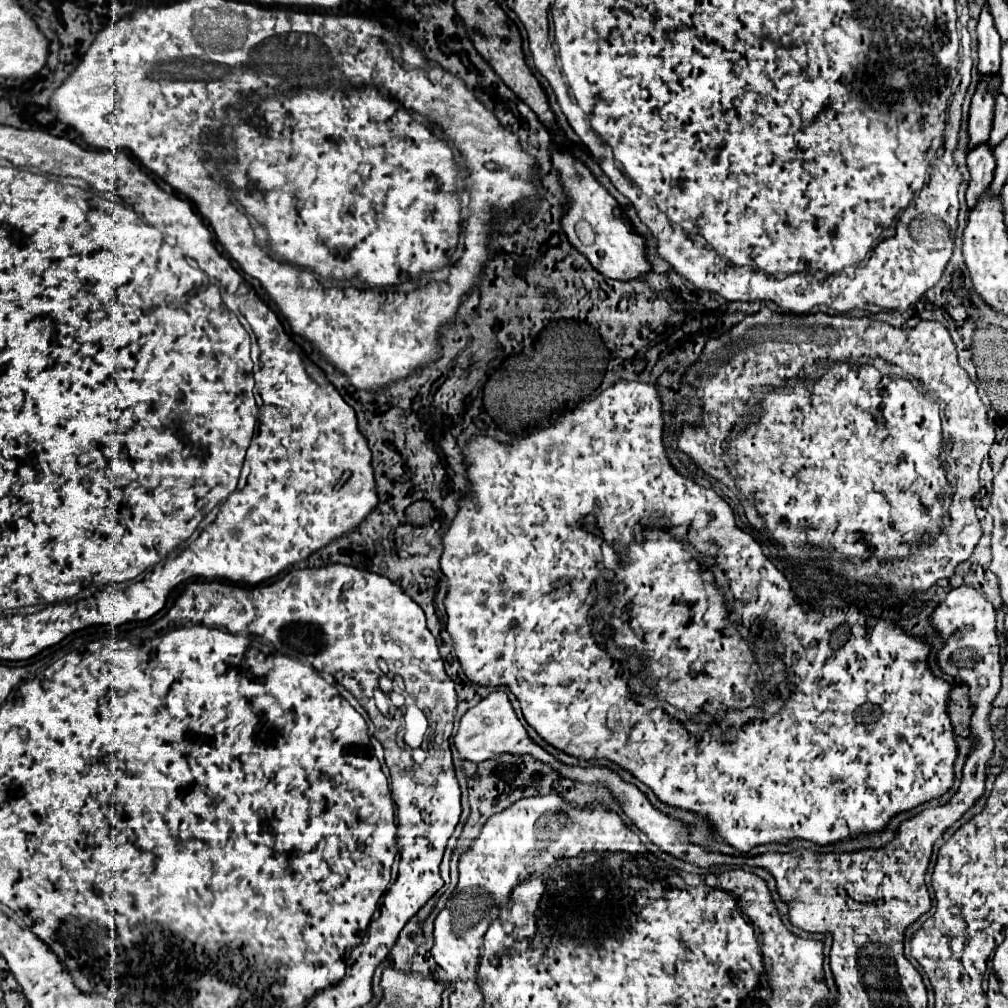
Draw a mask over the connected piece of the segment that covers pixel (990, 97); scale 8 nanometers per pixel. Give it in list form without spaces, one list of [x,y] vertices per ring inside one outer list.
[[[988,76],[980,80],[978,90],[972,96],[970,120],[968,120],[968,150],[988,142],[998,84],[1000,84],[1000,76]]]

